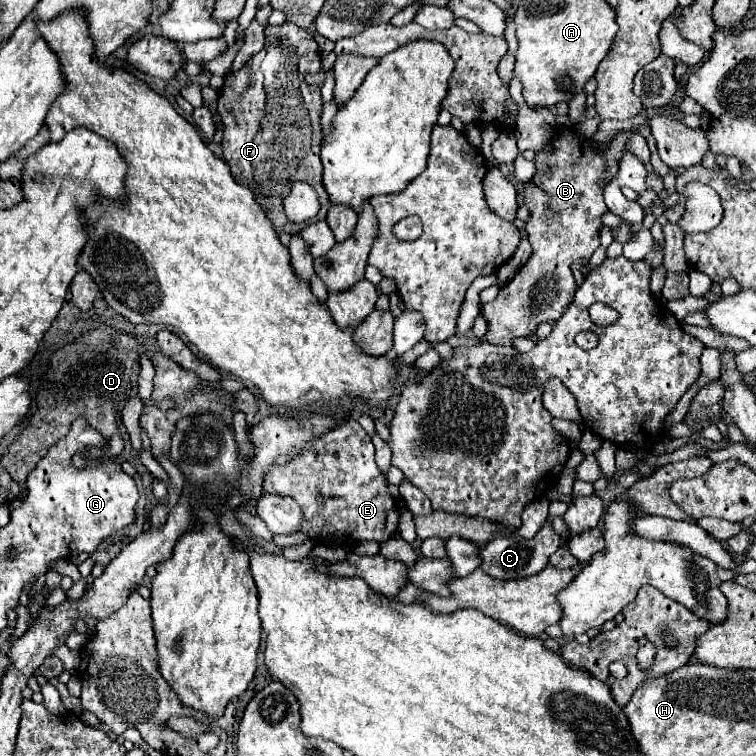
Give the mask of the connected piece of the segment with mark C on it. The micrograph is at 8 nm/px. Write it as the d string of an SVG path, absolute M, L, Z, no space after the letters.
M545 523L543 529L533 539L523 539L521 535L505 535L505 537L493 539L485 547L481 547L481 551L479 551L481 569L487 575L491 575L493 579L503 579L503 581L535 575L547 565L549 555L555 553L561 545L561 539L557 539L557 535L553 535L553 533L555 531L549 527L549 523Z

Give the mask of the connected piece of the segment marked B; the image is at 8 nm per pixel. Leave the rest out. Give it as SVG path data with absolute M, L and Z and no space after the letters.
M561 129L561 135L555 135L541 151L535 153L535 175L529 183L523 185L523 203L529 209L529 219L525 223L525 229L529 233L529 243L533 247L533 255L517 271L517 275L511 279L511 283L503 285L499 289L499 295L493 303L485 303L481 307L481 315L489 325L489 331L485 333L485 341L491 345L505 345L513 347L513 339L519 337L533 337L537 327L541 323L553 323L557 321L569 303L573 301L573 295L577 291L571 265L577 259L591 259L593 251L599 247L599 231L603 227L603 215L609 211L603 201L603 177L607 171L607 153L609 147L599 147L593 139L581 137L575 129Z

